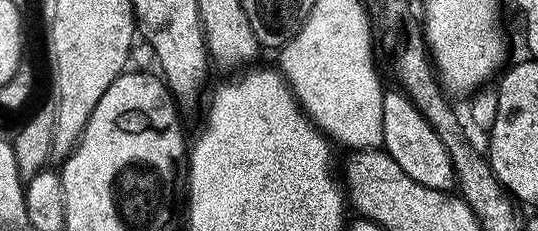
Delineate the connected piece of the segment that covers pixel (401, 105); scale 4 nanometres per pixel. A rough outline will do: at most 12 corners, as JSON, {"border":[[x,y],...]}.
{"border":[[401,90],[383,95],[383,148],[415,182],[454,187],[452,159]]}

